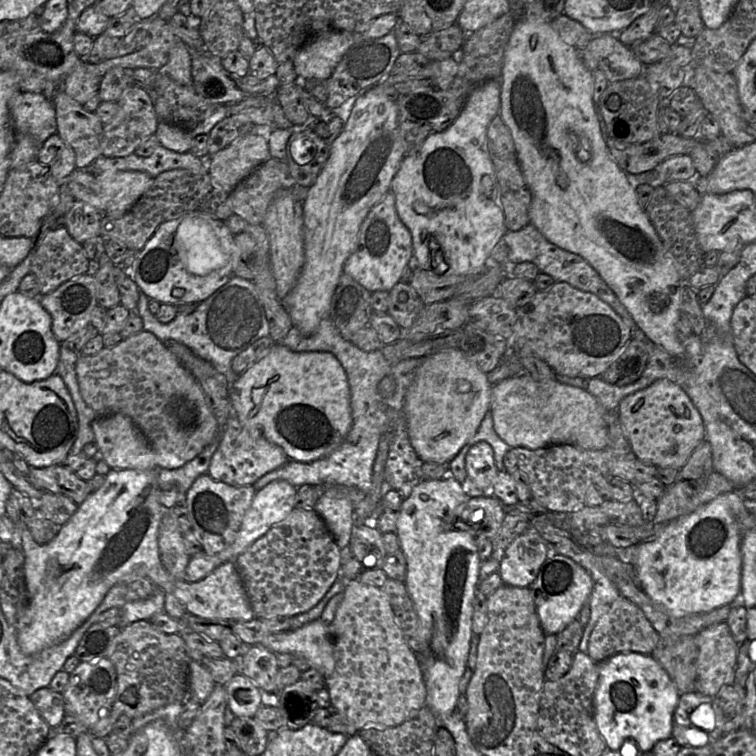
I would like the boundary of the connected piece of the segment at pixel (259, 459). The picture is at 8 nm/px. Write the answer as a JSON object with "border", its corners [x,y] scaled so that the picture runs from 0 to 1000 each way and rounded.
{"border":[[[306,545],[292,570],[291,585],[280,603],[275,627],[287,636],[308,643],[335,642],[344,631],[373,618],[382,608],[370,590],[354,583],[348,575],[335,577]]]}

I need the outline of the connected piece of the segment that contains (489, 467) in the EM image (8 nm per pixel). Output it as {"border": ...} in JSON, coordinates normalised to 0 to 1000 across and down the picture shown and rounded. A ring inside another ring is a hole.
{"border":[[[635,583],[622,591],[615,608],[619,632],[639,649],[651,649],[660,622],[647,586]]]}

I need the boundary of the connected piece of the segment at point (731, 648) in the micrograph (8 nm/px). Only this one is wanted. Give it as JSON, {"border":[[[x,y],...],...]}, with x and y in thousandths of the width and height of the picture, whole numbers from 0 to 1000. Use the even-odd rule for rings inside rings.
{"border":[[[958,823],[927,833],[919,844],[925,857],[921,915],[946,922],[958,906],[971,907],[978,852],[971,847],[963,827]]]}

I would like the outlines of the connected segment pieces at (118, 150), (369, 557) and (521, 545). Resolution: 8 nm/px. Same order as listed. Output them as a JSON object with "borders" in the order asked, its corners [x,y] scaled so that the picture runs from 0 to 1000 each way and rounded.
{"borders":[[[[173,112],[164,119],[155,134],[156,147],[151,156],[136,168],[134,185],[135,206],[165,208],[179,198],[200,179],[205,177],[209,169],[208,155],[202,134],[197,124],[183,112]]],[[[492,692],[468,693],[460,728],[481,753],[505,753],[511,729],[505,705]]],[[[708,700],[687,708],[668,728],[660,761],[667,774],[701,776],[725,738],[726,718]]]]}

